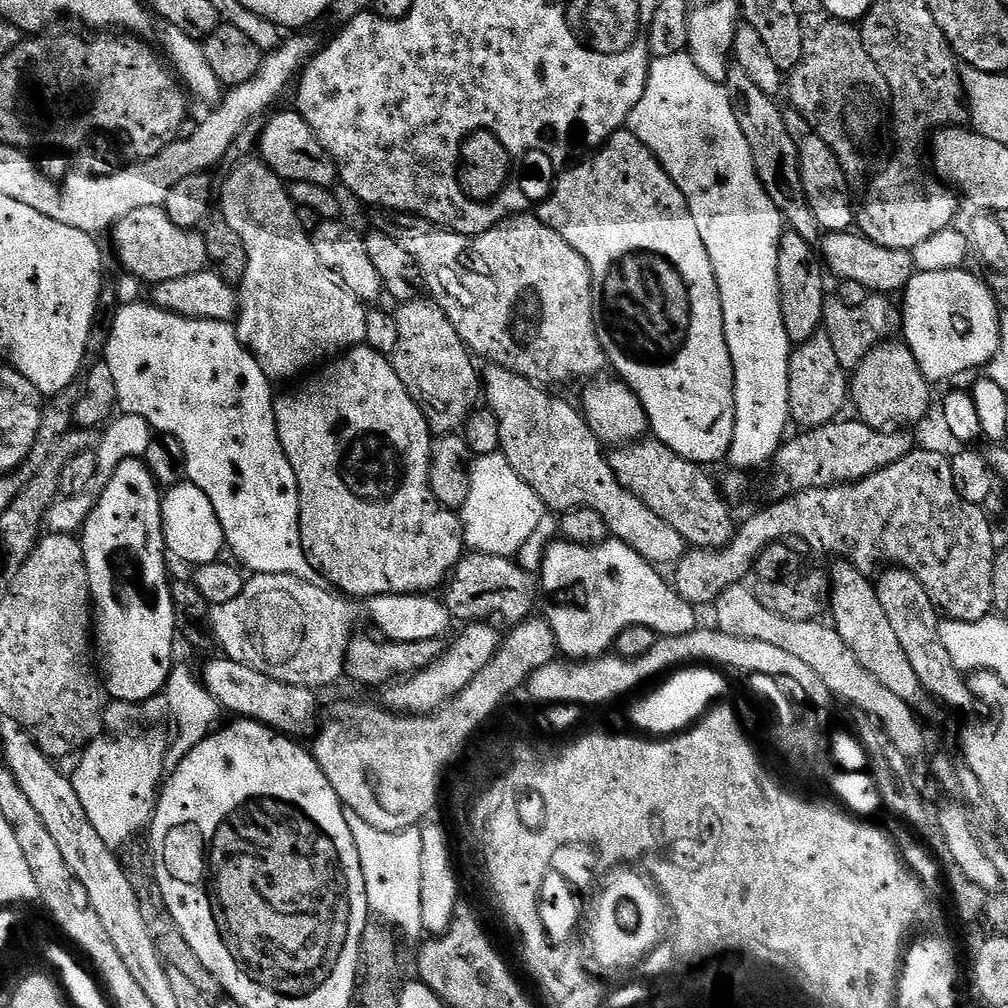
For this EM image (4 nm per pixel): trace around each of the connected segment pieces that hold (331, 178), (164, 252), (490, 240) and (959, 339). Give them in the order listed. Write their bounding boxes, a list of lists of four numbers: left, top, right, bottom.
[[258,111,338,188],[120,206,209,286],[371,210,609,386],[902,268,1000,382]]

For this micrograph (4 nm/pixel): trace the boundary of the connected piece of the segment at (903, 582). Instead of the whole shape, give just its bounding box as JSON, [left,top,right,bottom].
[875,566,974,708]

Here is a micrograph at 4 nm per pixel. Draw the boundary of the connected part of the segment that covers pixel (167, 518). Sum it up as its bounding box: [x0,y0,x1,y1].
[161,482,225,567]

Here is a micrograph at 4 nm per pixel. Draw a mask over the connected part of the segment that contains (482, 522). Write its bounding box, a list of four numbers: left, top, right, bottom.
[458,454,546,557]

